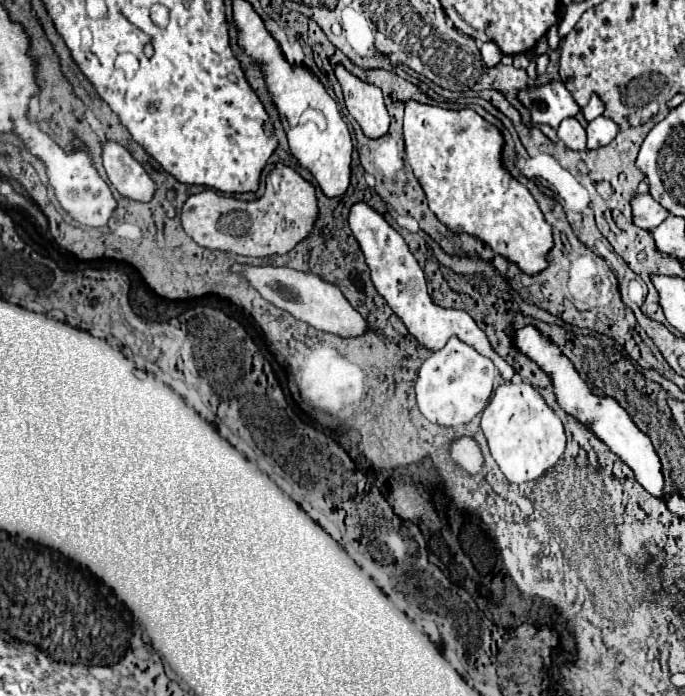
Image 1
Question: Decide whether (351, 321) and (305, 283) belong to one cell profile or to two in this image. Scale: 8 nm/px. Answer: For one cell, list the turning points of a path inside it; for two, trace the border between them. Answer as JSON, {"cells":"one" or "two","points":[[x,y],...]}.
{"cells":"one","points":[[331,305]]}

